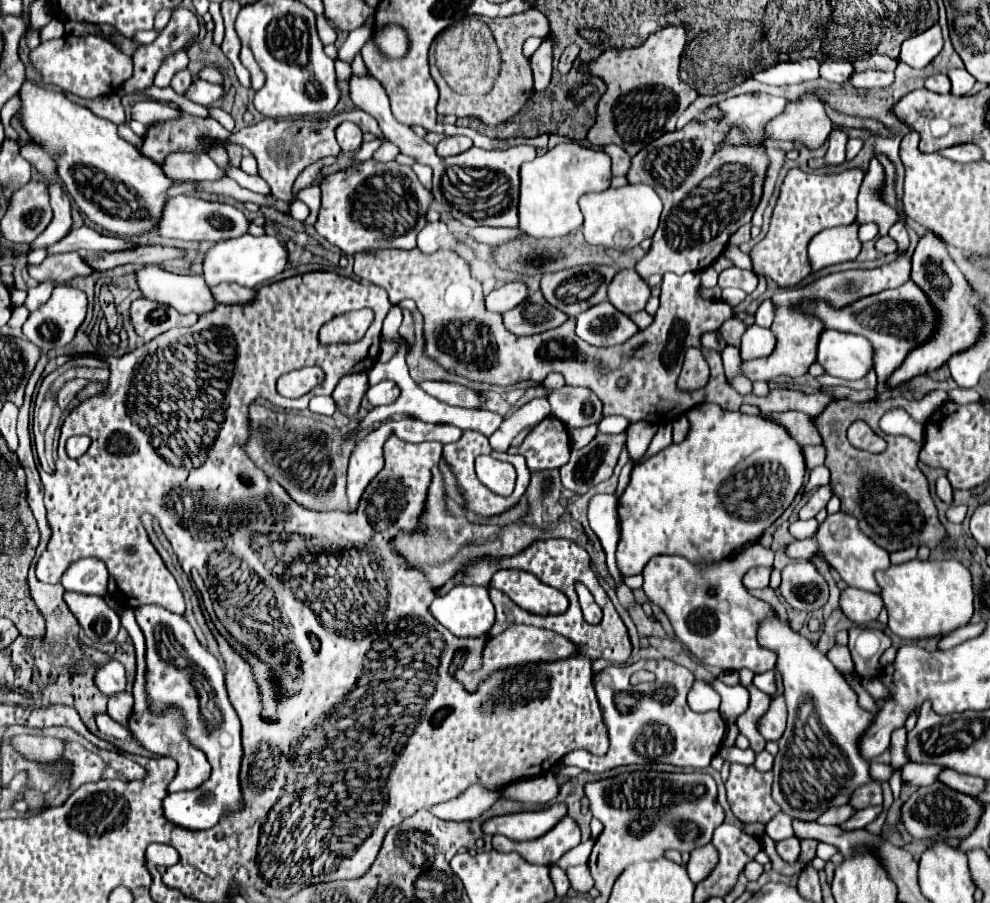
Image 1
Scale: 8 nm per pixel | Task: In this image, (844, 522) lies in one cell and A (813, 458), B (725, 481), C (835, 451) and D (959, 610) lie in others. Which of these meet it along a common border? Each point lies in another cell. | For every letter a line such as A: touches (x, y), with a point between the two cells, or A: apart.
A: apart
B: apart
C: touches (863, 532)
D: touches (876, 579)

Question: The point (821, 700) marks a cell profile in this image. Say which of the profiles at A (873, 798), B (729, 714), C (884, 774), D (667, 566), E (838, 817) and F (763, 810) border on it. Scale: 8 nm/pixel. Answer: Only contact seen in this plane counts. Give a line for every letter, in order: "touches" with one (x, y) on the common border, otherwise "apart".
A: touches (857, 789)
B: apart
C: touches (869, 771)
D: touches (762, 646)
E: touches (830, 809)
F: touches (772, 791)

